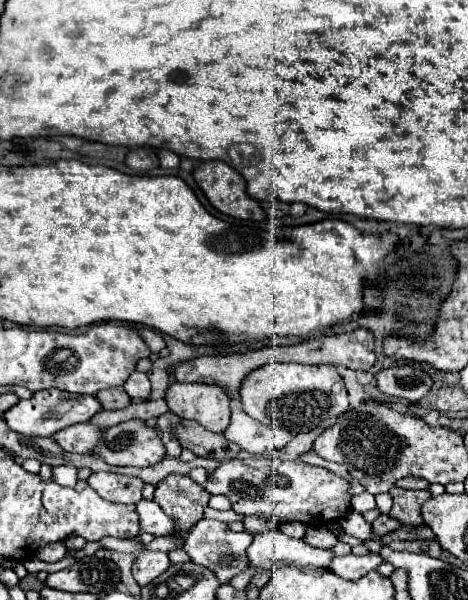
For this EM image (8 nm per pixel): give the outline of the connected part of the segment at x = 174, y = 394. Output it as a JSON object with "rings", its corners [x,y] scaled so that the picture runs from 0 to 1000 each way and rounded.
{"rings":[[[368,637],[355,670],[376,693],[415,700],[453,720],[479,720],[491,707],[491,663],[470,643]]]}

